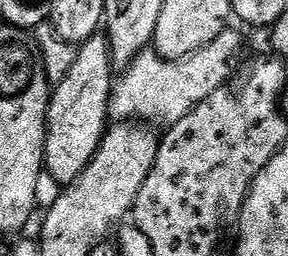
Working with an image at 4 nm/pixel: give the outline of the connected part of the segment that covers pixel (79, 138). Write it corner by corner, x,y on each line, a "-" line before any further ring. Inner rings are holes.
97,33
76,50
73,69
69,69
65,81
54,84
51,104
47,107
47,144
43,150
43,162
46,174
52,175
59,183
74,183
99,151
109,126
111,71
111,46
107,44
106,34

